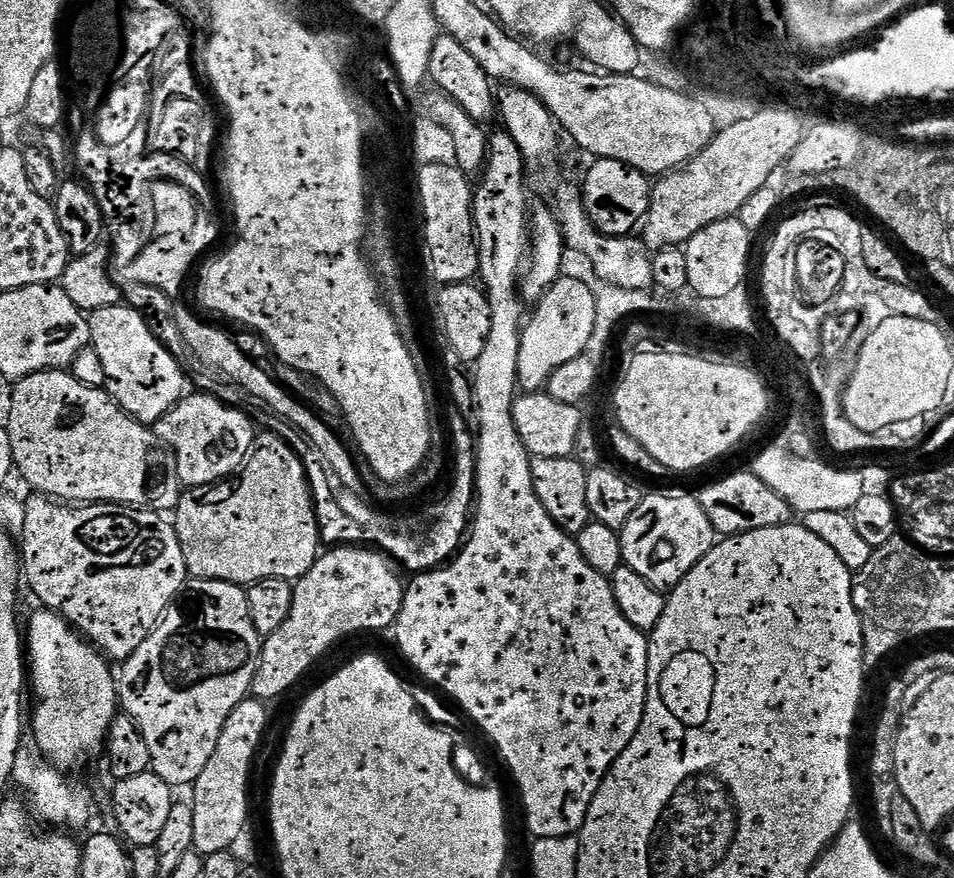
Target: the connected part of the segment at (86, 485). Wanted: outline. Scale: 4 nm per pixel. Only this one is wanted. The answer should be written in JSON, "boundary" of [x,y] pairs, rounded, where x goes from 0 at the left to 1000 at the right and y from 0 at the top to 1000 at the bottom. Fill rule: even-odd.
{"boundary":[[[47,421],[45,424],[36,424],[31,425],[30,428],[24,428],[23,432],[16,434],[15,441],[17,442],[13,446],[13,457],[8,460],[8,479],[6,479],[6,486],[8,493],[10,494],[10,508],[15,513],[15,522],[13,523],[13,527],[15,530],[16,536],[18,539],[21,538],[25,541],[25,547],[27,550],[34,555],[34,558],[37,558],[39,562],[53,565],[64,572],[83,572],[84,574],[133,574],[135,576],[151,576],[156,572],[155,569],[155,497],[157,501],[157,492],[152,484],[147,483],[143,479],[138,474],[134,474],[130,470],[130,468],[124,464],[122,457],[117,454],[116,451],[113,450],[112,445],[108,441],[96,441],[94,438],[88,437],[83,433],[82,429],[78,428],[74,423],[68,421],[68,424],[63,424],[64,421]]]}

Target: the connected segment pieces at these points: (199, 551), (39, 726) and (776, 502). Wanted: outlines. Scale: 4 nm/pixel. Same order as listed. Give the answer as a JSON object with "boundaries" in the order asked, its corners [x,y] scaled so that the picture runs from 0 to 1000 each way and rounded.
{"boundaries":[[[[280,490],[274,491],[265,500],[264,510],[260,514],[260,519],[256,523],[256,528],[251,538],[244,538],[242,542],[224,551],[190,559],[189,571],[182,581],[182,600],[187,608],[187,617],[191,622],[191,636],[195,636],[198,657],[206,661],[232,661],[253,667],[259,667],[279,658],[309,663],[323,653],[325,645],[329,645],[331,634],[338,629],[338,623],[335,624],[335,603],[338,601],[333,596],[327,557],[323,555],[323,546],[319,539],[319,526],[312,522],[312,517],[308,517],[308,513],[295,497],[288,497],[286,492]]],[[[41,695],[29,706],[29,715],[27,711],[27,765],[31,771],[31,786],[34,781],[34,788],[38,792],[38,808],[34,811],[34,833],[32,837],[37,842],[37,846],[40,849],[40,856],[43,862],[55,875],[64,877],[64,875],[84,875],[87,870],[92,870],[101,860],[108,858],[111,852],[111,844],[113,842],[113,834],[117,829],[117,821],[122,819],[124,814],[124,774],[119,769],[118,757],[114,755],[112,751],[89,726],[85,724],[79,715],[75,714],[72,707],[67,703],[62,702],[59,697],[53,695]]],[[[787,535],[771,538],[768,542],[759,542],[747,551],[739,554],[732,560],[732,568],[736,581],[740,581],[740,590],[751,600],[756,612],[776,610],[786,604],[799,604],[800,601],[814,601],[817,597],[829,597],[832,584],[829,576],[799,544],[795,544]]]]}

